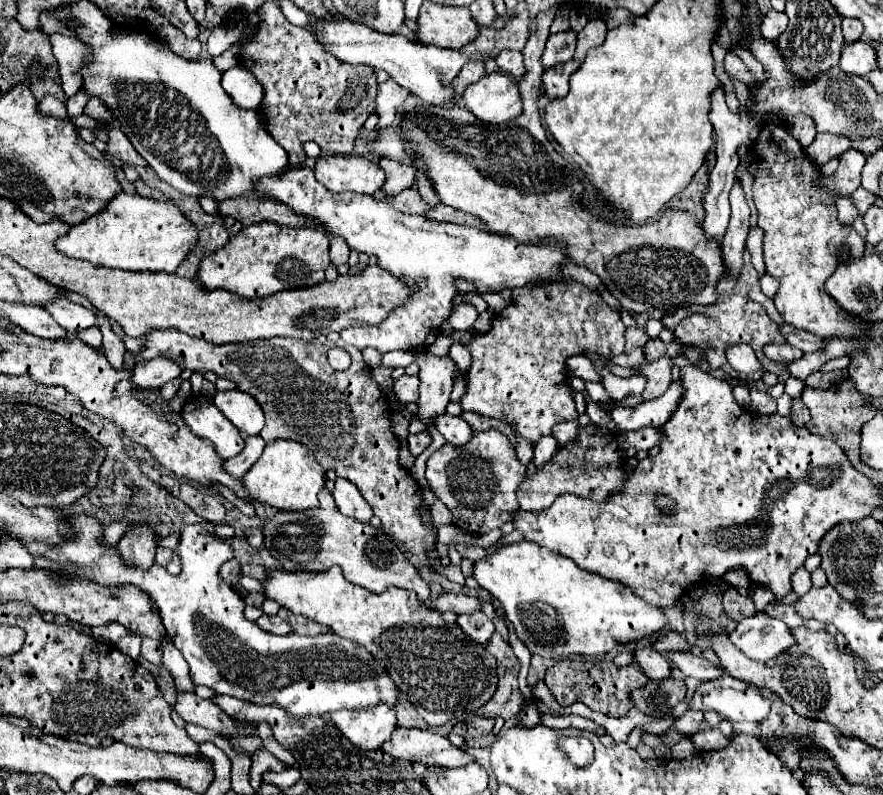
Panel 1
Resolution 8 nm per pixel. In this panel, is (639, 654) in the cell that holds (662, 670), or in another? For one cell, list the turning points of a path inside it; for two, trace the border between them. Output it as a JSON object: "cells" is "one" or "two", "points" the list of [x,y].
{"cells":"one","points":[[651,662]]}

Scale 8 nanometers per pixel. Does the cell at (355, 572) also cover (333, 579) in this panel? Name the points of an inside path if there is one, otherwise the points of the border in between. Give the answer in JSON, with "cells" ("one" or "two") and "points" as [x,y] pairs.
{"cells":"two","points":[[315,572],[325,572],[331,569],[331,567],[339,566],[343,570],[343,575],[348,582],[366,589]]}

